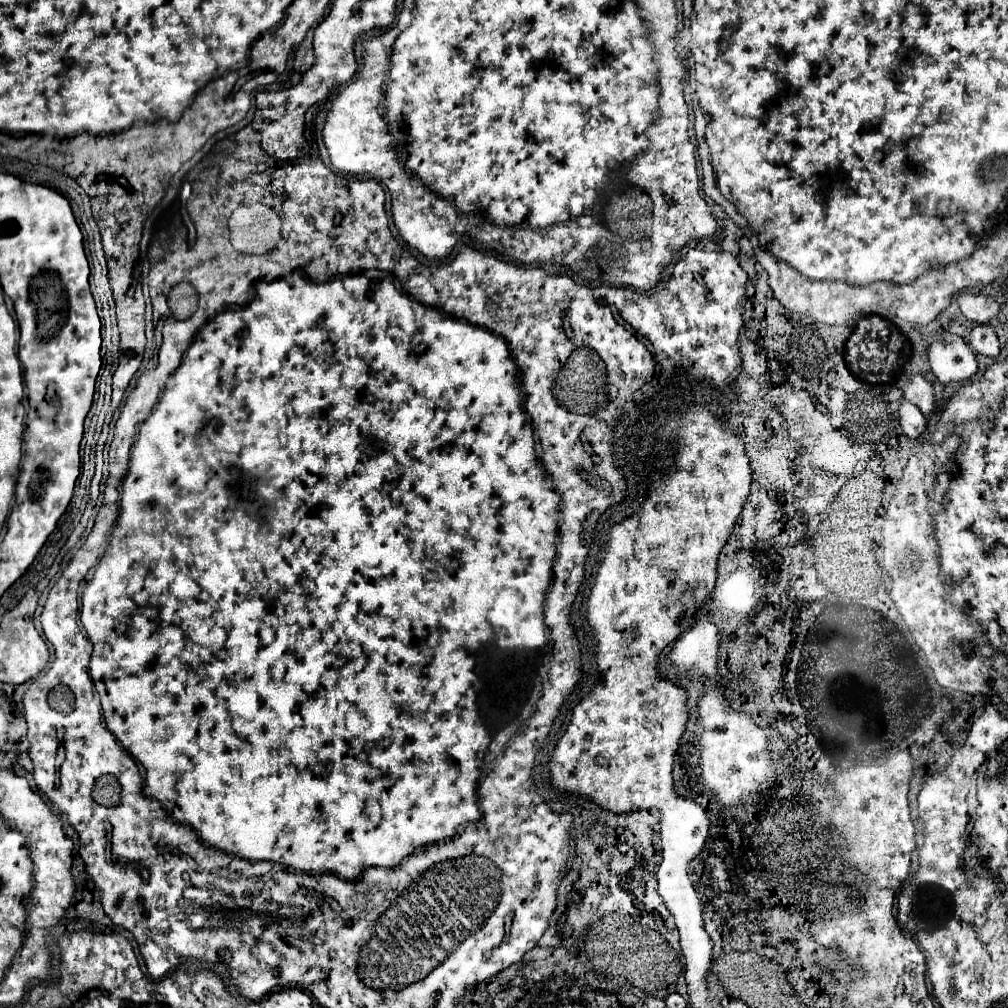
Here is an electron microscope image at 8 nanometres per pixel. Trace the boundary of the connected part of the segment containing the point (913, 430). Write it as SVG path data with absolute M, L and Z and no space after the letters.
M902 400L902 406L900 406L898 414L900 414L900 426L902 426L904 434L908 438L914 438L914 440L920 438L922 432L926 430L926 416L920 412L920 408Z

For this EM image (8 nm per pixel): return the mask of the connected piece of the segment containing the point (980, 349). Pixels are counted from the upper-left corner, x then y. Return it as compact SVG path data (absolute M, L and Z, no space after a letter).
M980 324L972 330L972 340L970 340L970 348L978 354L996 358L1000 354L1000 342L998 336L994 332L994 328L990 324Z

